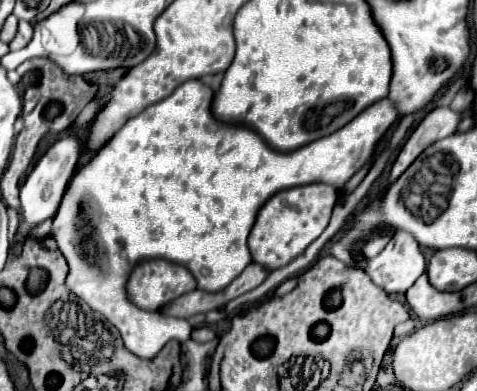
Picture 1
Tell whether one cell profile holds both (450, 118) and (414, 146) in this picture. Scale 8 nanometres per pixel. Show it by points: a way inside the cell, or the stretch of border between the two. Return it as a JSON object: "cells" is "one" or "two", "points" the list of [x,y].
{"cells":"one","points":[[428,124]]}

